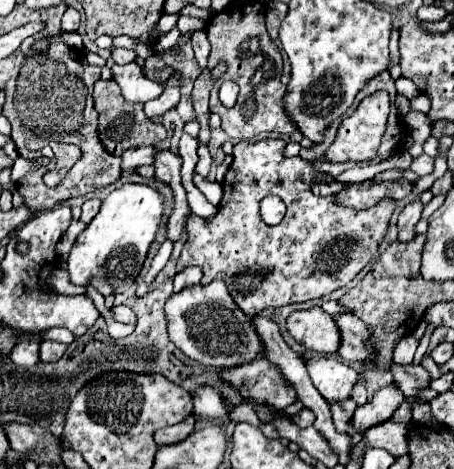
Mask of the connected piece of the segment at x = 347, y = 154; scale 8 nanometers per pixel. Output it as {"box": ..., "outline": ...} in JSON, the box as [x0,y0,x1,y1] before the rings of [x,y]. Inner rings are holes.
{"box":[325,90,389,164],"outline":[[[381,90],[369,98],[363,98],[359,102],[357,110],[351,116],[343,118],[343,122],[337,130],[337,138],[331,144],[331,148],[327,150],[325,160],[343,164],[343,162],[363,162],[363,160],[375,158],[379,144],[381,144],[381,138],[387,130],[387,118],[389,118],[389,94],[387,92]]]}

